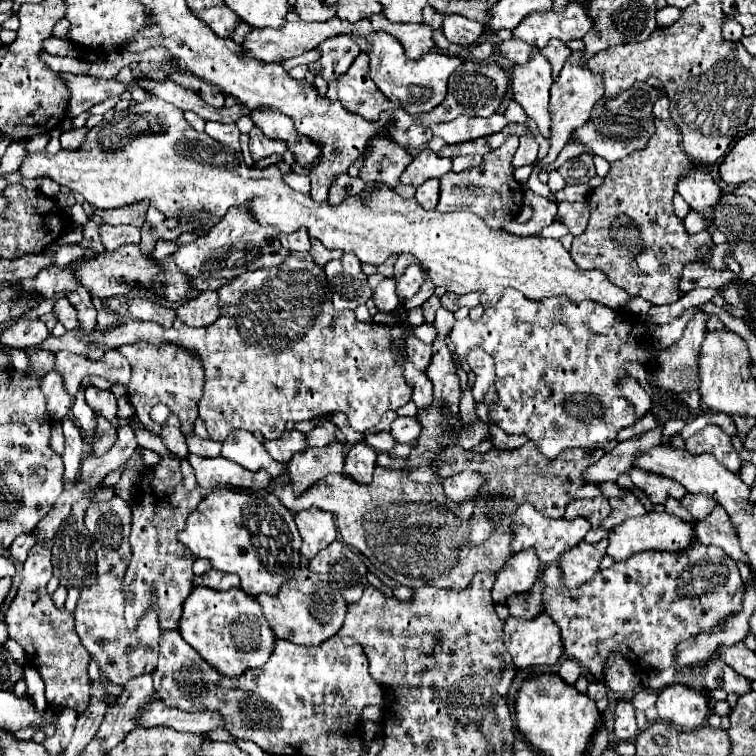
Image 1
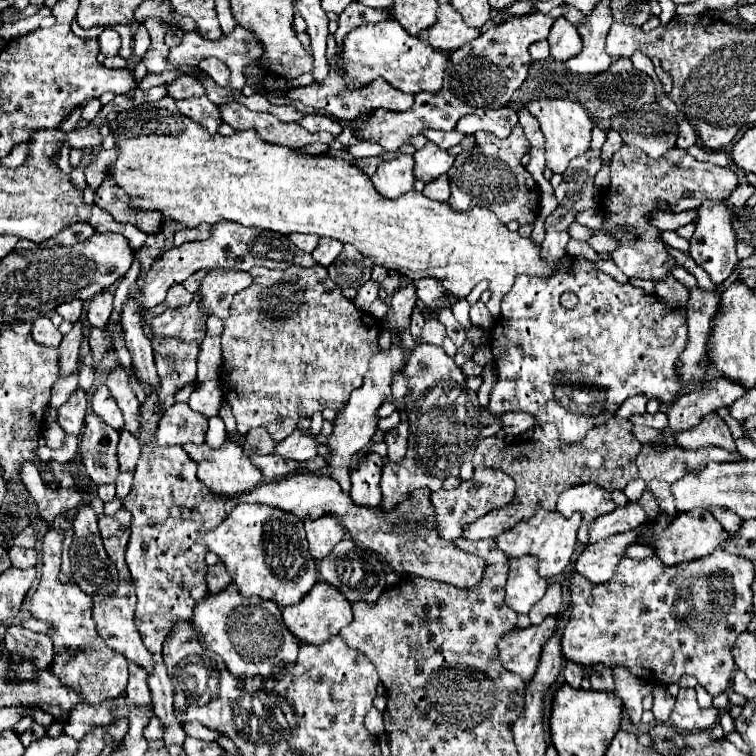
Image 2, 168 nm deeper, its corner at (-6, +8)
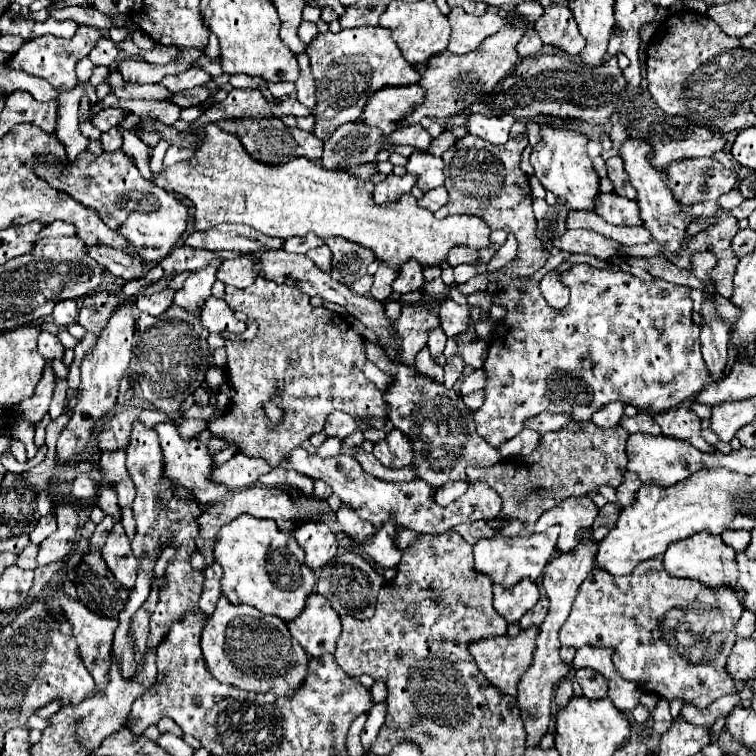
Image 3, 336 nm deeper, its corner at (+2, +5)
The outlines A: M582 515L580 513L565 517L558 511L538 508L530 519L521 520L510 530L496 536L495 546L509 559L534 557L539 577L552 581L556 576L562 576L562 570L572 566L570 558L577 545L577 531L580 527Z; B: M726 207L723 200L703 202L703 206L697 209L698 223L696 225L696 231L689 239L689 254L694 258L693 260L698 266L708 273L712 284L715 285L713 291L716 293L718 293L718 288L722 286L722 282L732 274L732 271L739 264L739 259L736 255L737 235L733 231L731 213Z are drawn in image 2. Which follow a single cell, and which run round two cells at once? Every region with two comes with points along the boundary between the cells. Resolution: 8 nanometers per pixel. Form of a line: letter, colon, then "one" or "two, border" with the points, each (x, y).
A: one
B: one

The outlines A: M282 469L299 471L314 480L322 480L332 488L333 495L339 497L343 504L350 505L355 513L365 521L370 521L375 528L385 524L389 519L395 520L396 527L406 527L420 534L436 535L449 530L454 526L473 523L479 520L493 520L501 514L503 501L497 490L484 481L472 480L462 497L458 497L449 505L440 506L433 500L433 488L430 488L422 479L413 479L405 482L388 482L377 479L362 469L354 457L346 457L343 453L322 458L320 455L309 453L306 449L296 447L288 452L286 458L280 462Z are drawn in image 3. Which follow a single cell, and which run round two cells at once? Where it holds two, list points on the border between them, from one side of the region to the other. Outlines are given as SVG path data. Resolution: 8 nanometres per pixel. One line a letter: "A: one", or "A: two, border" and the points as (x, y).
A: one

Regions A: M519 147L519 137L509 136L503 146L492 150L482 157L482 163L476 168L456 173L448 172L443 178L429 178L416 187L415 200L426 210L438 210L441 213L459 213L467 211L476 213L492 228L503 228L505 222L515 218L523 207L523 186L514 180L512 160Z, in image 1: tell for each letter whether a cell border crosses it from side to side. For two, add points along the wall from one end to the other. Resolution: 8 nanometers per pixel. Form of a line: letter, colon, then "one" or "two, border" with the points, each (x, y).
A: two, border (440, 179), (438, 200), (435, 208)

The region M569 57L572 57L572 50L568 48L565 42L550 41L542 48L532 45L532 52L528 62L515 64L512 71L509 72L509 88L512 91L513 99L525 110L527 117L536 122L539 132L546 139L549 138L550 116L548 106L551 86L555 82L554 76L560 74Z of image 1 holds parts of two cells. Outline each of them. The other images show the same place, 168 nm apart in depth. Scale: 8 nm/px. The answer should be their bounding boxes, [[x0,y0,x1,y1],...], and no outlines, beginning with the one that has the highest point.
[[541,40,572,76],[509,45,555,138]]

